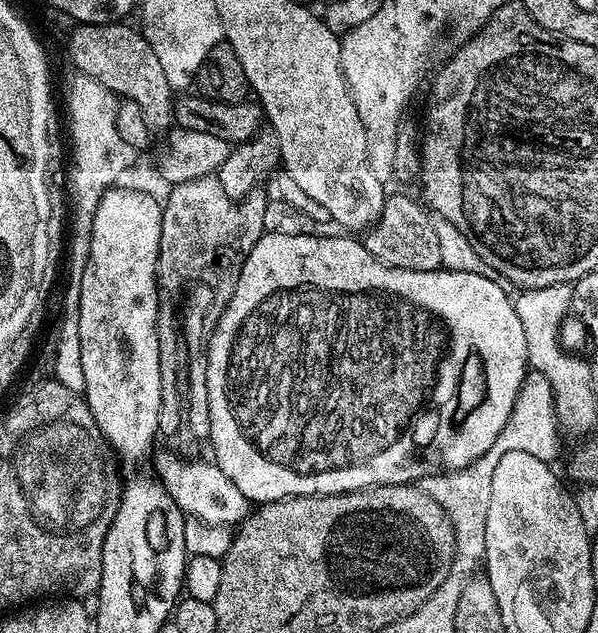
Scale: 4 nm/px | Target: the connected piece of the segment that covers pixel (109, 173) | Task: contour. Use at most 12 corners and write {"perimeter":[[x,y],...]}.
{"perimeter":[[72,73],[63,90],[75,205],[54,381],[82,392],[79,289],[93,216],[135,162],[120,99]]}

